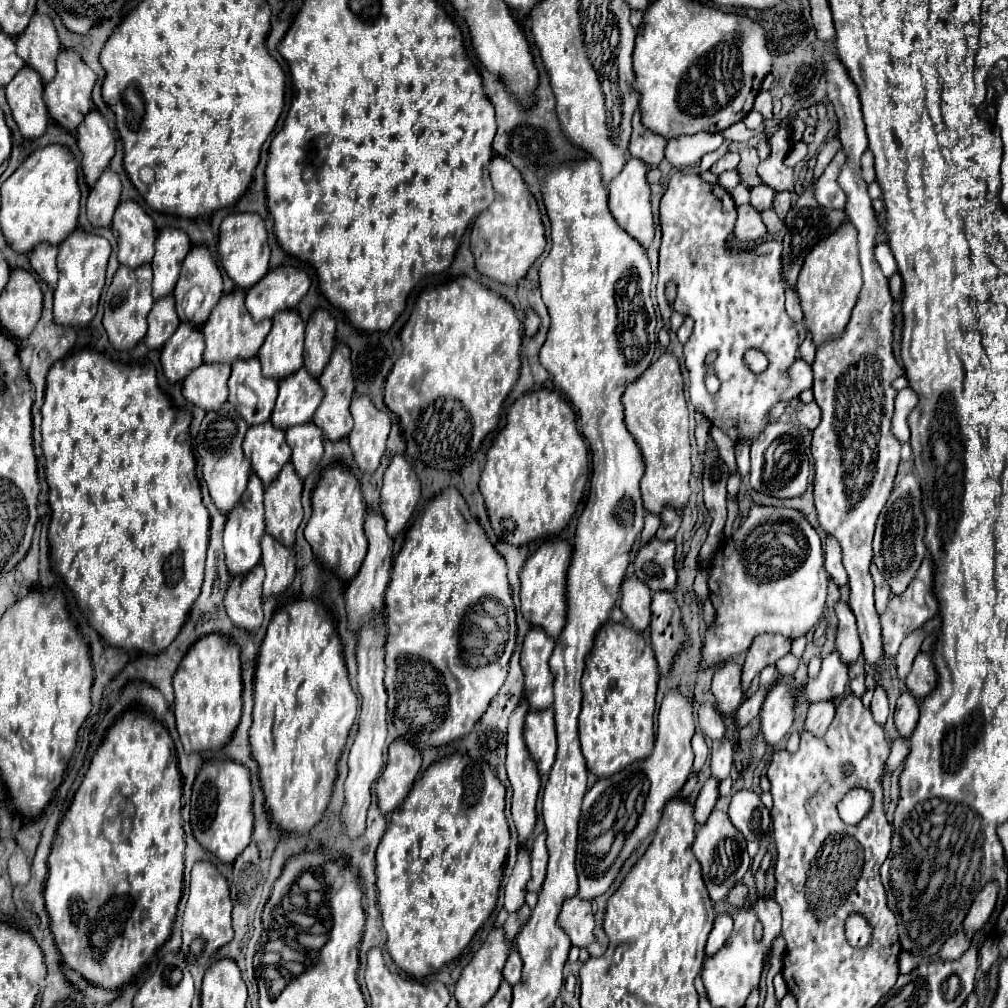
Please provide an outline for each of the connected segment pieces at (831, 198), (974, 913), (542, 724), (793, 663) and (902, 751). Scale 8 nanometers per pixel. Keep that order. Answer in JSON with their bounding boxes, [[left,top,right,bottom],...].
[[816,153,846,209],[962,883,998,933],[524,709,556,773],[776,653,799,675],[886,737,908,771]]

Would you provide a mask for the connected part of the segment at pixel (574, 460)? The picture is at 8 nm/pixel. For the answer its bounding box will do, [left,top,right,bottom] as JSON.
[480,389,588,545]

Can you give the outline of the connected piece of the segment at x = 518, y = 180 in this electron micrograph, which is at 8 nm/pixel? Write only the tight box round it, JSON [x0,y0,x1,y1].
[472,157,546,285]

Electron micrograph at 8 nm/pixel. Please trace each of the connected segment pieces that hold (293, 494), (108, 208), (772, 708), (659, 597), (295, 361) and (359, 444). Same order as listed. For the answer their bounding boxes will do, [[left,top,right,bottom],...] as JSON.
[[264,461,302,547],[88,169,120,227],[762,679,796,745],[650,591,684,675],[258,309,304,379],[348,395,390,473]]

